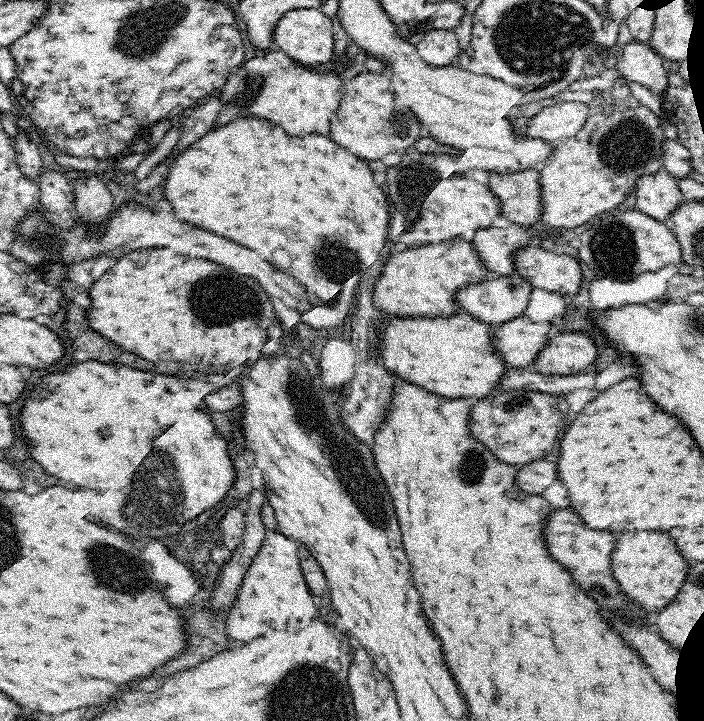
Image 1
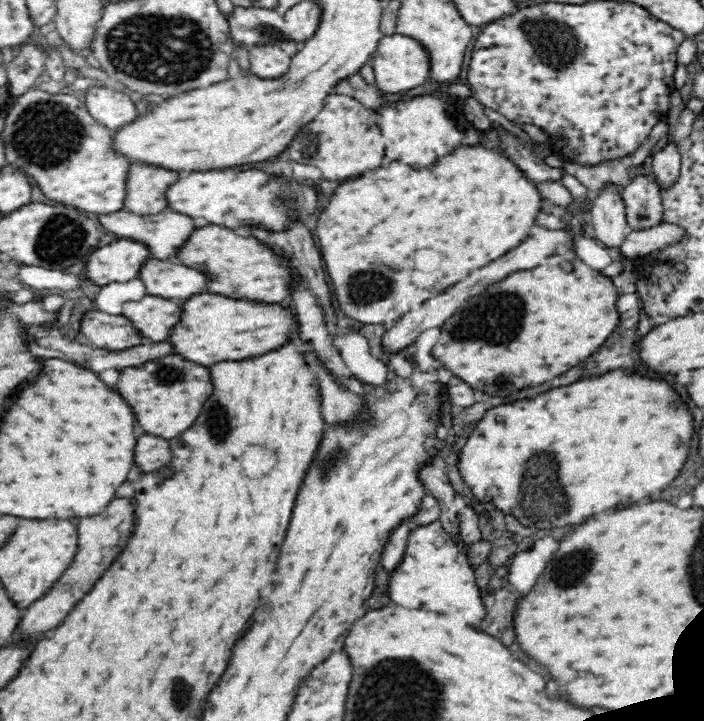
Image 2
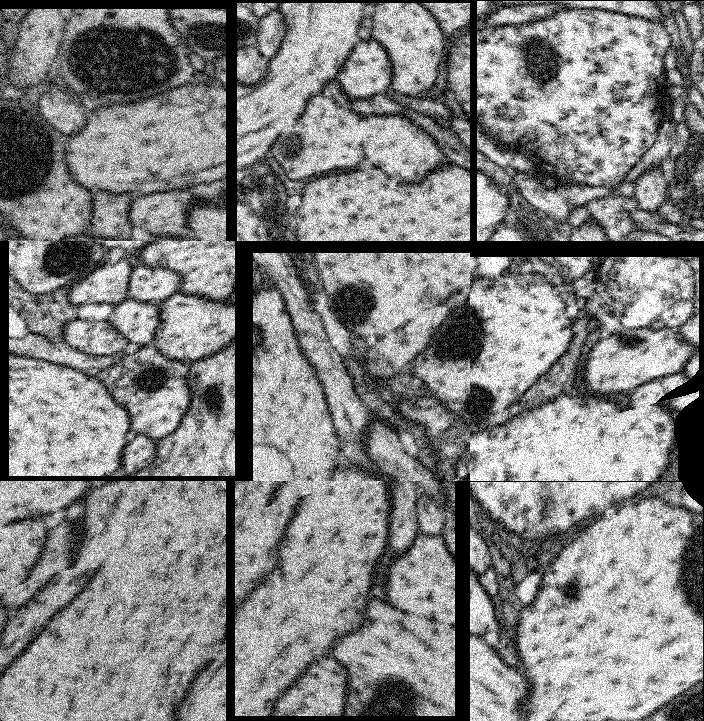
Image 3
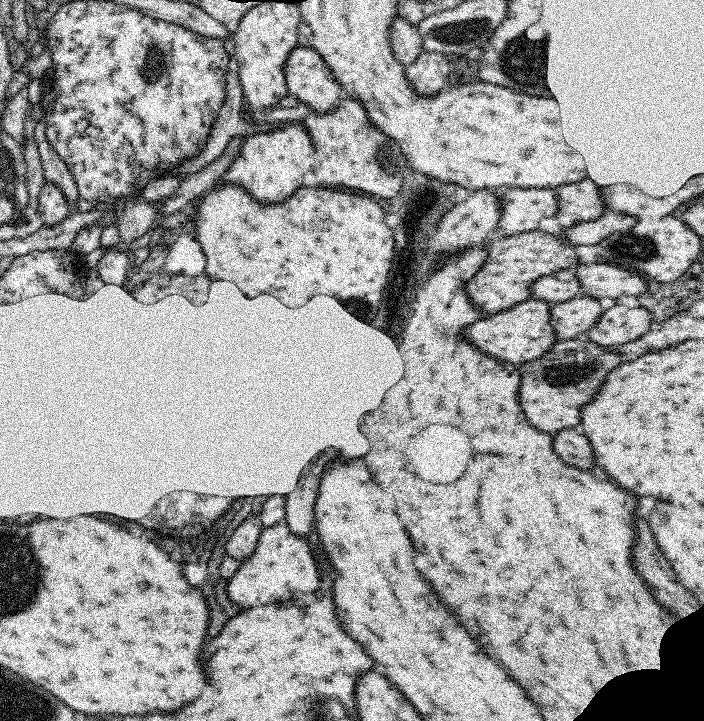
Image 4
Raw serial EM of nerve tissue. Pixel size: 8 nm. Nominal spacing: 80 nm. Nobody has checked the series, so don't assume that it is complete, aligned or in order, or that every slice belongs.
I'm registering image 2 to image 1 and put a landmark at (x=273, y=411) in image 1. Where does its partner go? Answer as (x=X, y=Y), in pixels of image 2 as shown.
(x=422, y=404)

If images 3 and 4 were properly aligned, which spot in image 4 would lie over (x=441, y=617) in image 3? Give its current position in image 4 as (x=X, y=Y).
(x=259, y=601)

